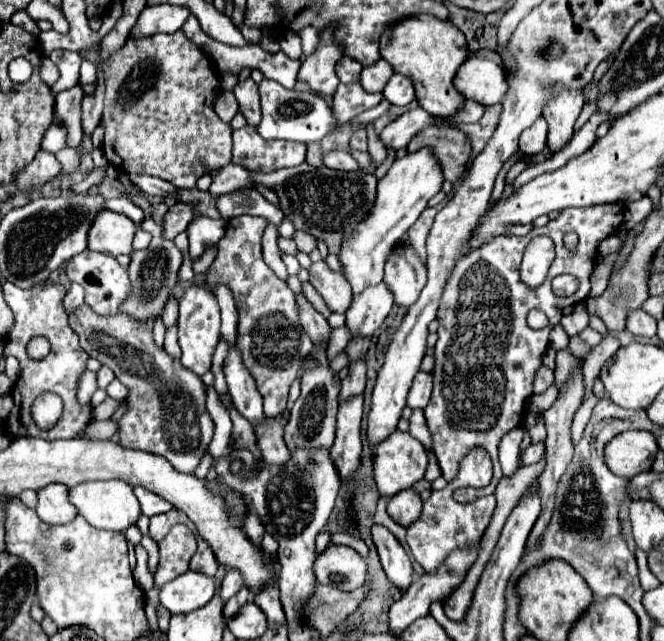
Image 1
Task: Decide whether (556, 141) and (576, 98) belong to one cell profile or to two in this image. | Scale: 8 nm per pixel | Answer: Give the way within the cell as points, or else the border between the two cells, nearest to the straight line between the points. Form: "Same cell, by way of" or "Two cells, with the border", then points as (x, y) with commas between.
Same cell, by way of (566, 120)

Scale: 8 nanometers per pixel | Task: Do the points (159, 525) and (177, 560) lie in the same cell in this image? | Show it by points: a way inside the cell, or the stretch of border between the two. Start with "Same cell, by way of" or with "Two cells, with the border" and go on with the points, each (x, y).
Two cells, with the border (158, 543), (164, 540), (166, 534), (178, 524), (185, 524), (192, 532)

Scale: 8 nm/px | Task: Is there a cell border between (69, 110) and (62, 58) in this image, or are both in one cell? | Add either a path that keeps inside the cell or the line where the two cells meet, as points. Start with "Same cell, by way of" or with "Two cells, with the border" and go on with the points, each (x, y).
Two cells, with the border (54, 100), (58, 97), (58, 94), (60, 92), (63, 92), (64, 90), (67, 90), (69, 87), (75, 85), (75, 83), (78, 83)

